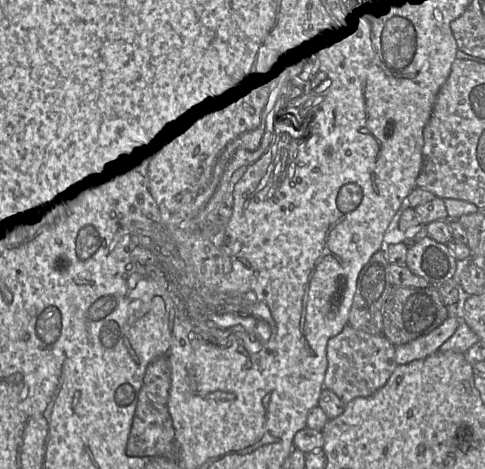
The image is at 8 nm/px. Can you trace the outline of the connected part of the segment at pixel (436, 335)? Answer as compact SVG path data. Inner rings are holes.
M450 310L450 315L430 333L411 340L408 343L395 346L395 361L398 365L428 357L438 351L440 346L452 336L461 319L456 311Z

